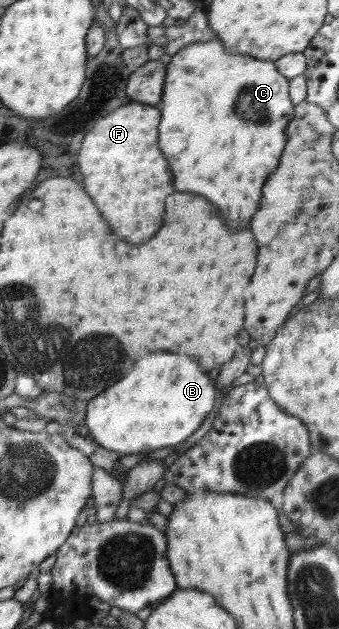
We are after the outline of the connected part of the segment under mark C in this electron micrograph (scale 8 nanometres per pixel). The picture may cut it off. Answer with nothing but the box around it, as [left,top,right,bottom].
[158,39,295,229]

